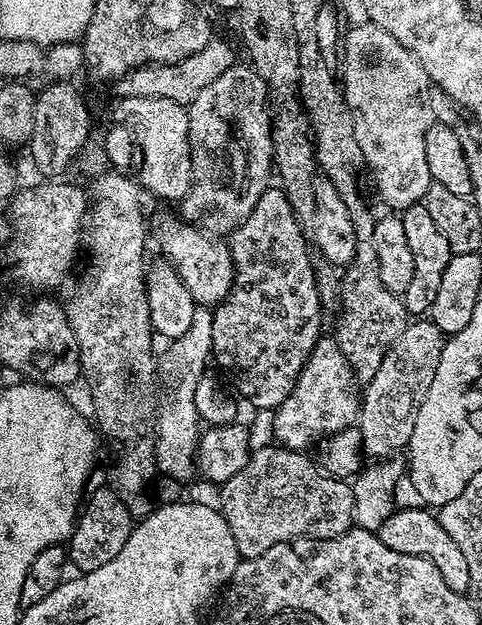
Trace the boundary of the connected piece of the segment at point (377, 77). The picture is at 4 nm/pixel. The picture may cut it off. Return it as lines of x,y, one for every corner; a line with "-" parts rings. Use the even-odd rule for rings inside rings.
362,22
357,24
345,36
345,53
341,56
341,68
339,79
345,89
345,101
349,107
351,114
351,122
355,126
355,142
359,142
359,150
361,151
361,159
367,165
370,164
369,172
373,175
373,184
377,187
377,192
381,195
381,200
386,204
389,210
404,210
412,204
419,204
424,201
430,184
433,183
431,172
427,170
427,154
423,151
423,142
425,141
425,131
428,130
431,123
429,117
429,88
431,89
431,81
428,74
423,70
423,66
416,60
407,50
403,50
403,46
399,46
399,42
395,42
395,38
391,38
391,34
387,34
387,30
383,30
377,24

